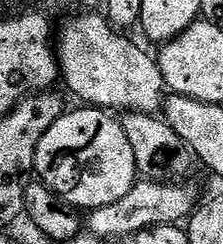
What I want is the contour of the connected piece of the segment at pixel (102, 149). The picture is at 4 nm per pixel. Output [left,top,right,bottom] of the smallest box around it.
[34,108,140,211]

